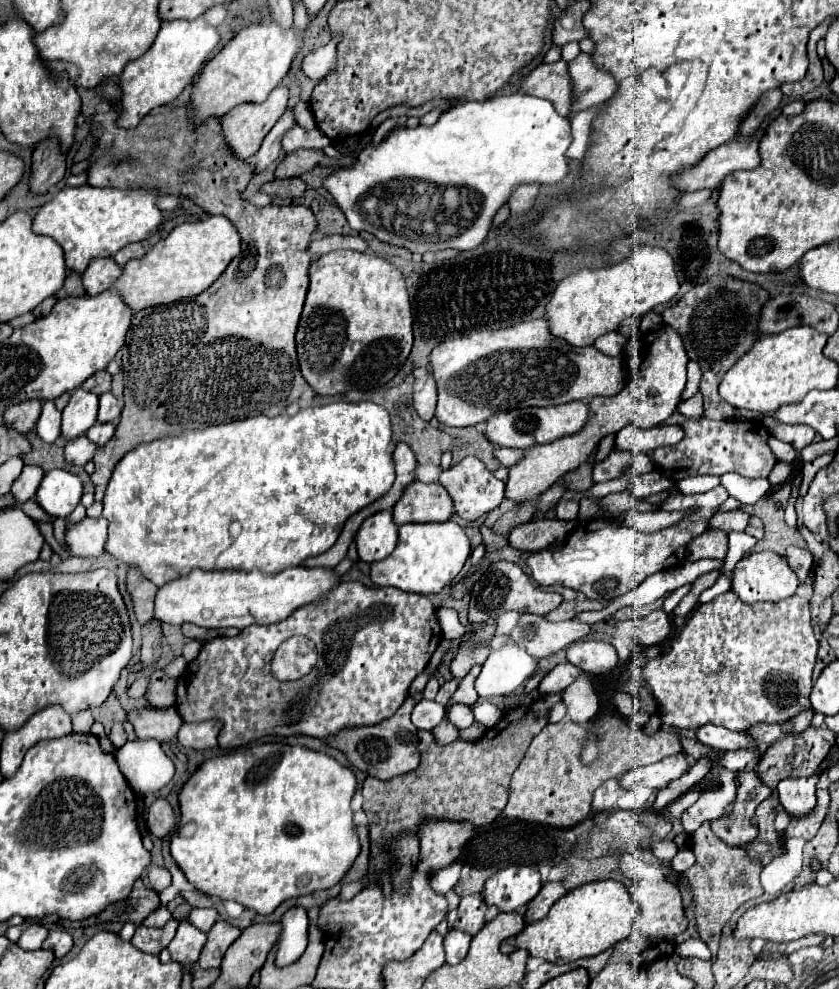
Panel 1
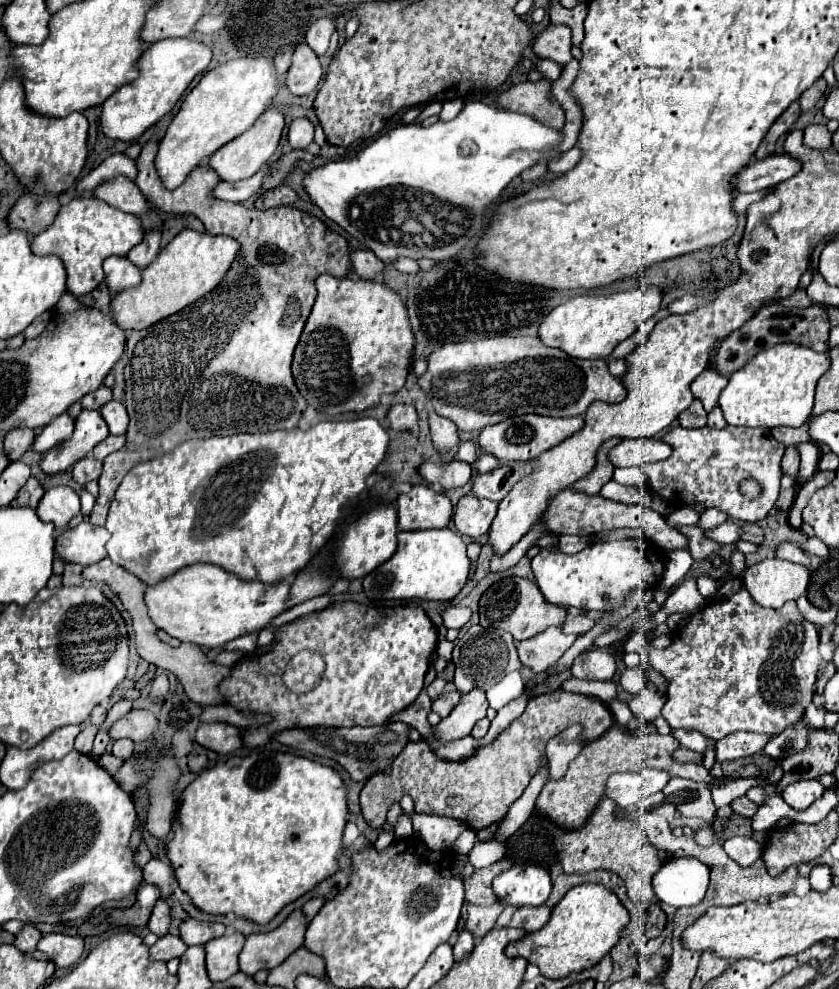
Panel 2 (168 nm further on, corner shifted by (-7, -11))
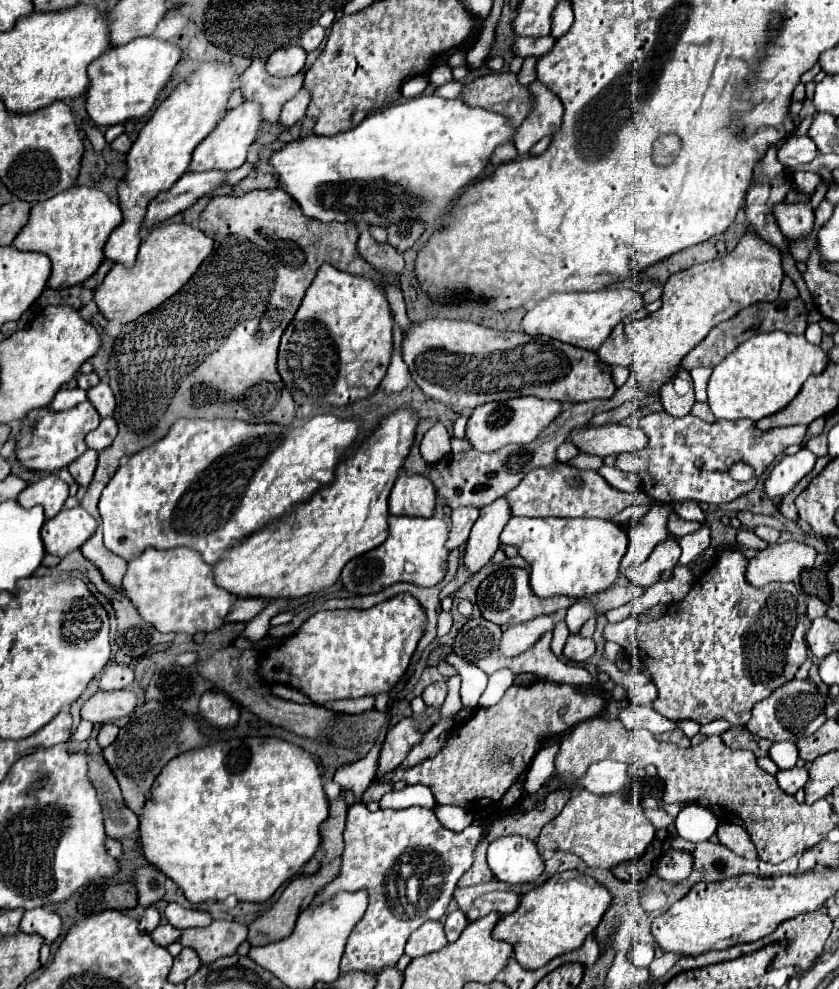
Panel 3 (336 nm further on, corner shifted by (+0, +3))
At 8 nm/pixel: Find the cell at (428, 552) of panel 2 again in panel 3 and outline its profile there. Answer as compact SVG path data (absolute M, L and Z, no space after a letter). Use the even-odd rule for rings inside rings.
M389 517L389 537L379 547L349 561L341 573L347 591L355 595L377 593L397 581L407 581L421 587L433 587L447 575L449 549L445 545L449 525L439 517Z

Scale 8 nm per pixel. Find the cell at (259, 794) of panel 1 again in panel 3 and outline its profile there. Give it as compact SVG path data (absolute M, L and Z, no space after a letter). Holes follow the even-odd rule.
M243 737L243 739L229 739L219 741L207 747L199 747L193 751L183 753L181 757L171 759L169 765L165 765L163 773L157 777L157 783L153 785L153 797L145 805L145 813L141 817L139 833L143 841L143 855L145 859L155 865L159 871L163 871L167 877L171 877L179 889L185 893L185 897L191 903L201 901L225 901L229 895L235 895L237 901L251 901L251 903L265 903L285 881L289 881L297 871L315 855L317 847L321 845L321 825L329 817L329 801L323 789L323 767L317 757L307 753L305 749L287 743L279 737Z

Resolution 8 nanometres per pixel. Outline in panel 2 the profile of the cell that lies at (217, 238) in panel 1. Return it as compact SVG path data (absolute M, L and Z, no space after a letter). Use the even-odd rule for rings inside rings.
M192 229L180 231L160 253L158 257L142 269L142 283L138 287L130 287L118 291L112 297L112 317L124 331L146 329L160 319L182 311L186 305L198 301L206 293L210 293L220 281L222 275L230 269L234 257L238 255L240 247L236 239L218 237L208 233L198 233Z

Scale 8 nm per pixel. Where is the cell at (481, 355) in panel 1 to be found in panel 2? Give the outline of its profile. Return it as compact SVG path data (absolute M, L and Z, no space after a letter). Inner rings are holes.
M490 337L442 345L428 355L428 371L422 377L418 377L418 385L426 391L438 415L454 421L458 431L468 433L480 431L486 425L500 423L506 419L506 415L538 413L550 417L572 417L584 415L588 405L594 401L616 405L626 397L622 381L608 373L606 361L572 359L564 351L546 347L538 337Z

